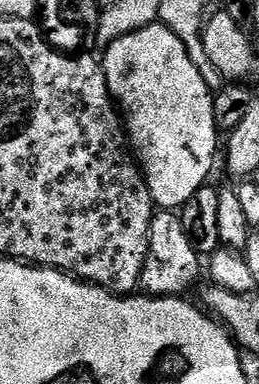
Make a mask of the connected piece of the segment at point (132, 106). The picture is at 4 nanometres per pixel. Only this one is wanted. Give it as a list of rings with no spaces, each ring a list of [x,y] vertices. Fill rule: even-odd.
[[[162,24],[147,26],[138,32],[130,32],[130,36],[122,36],[118,40],[111,42],[103,51],[102,65],[108,91],[112,93],[115,105],[122,115],[122,125],[126,131],[130,149],[137,163],[142,167],[142,173],[153,203],[160,210],[179,211],[180,207],[186,204],[186,200],[190,200],[190,196],[194,196],[194,192],[198,192],[198,188],[202,188],[209,181],[208,173],[211,172],[212,165],[216,162],[216,137],[218,137],[218,131],[214,120],[213,91],[208,89],[206,80],[202,80],[202,72],[198,72],[198,68],[194,68],[194,60],[190,60],[190,52],[186,52],[186,44],[182,44],[182,40],[178,40],[178,36],[174,36],[174,32],[170,32],[170,28],[166,28]]]

